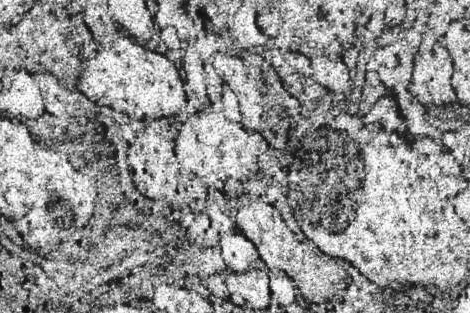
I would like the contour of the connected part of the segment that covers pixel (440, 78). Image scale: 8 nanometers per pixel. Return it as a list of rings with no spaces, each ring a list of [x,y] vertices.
[[[435,43],[435,55],[417,53],[413,61],[409,93],[421,103],[449,103],[451,100],[445,87],[449,85],[451,71],[453,65],[449,51],[441,43]]]

